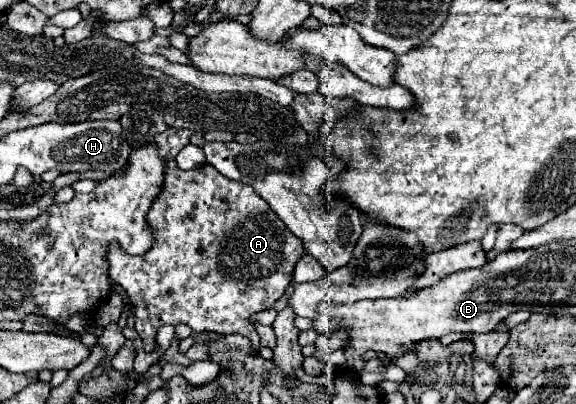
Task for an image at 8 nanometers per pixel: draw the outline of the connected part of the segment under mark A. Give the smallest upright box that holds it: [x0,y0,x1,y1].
[109,162,305,352]

